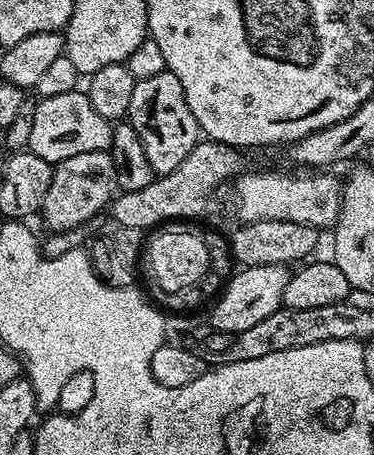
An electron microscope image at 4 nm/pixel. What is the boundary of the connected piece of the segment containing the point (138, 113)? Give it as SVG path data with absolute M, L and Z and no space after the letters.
M167 71L136 82L126 121L138 131L138 139L142 139L142 147L146 147L148 162L158 175L174 171L202 140L200 124L194 119L194 111L190 111L190 103L186 103L186 95L182 95L178 75Z

